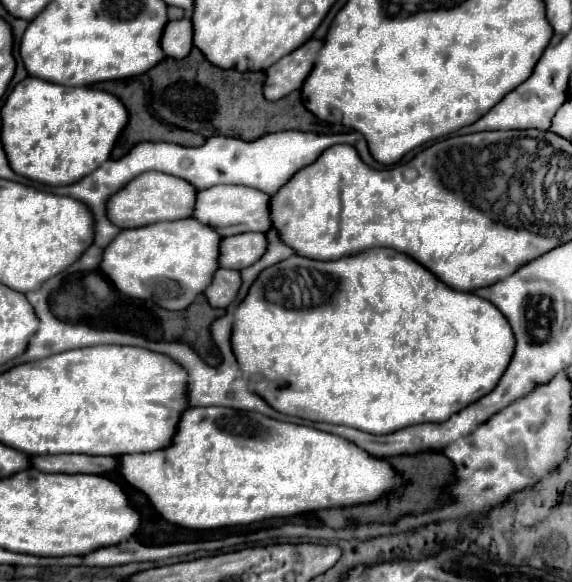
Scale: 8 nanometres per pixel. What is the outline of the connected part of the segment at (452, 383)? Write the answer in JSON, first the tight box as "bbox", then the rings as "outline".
{"bbox":[230,247,514,435],"outline":[[[386,247],[366,249],[336,261],[314,261],[300,255],[292,255],[264,269],[250,285],[248,295],[236,307],[230,341],[232,341],[232,353],[236,353],[236,361],[242,369],[242,377],[248,381],[252,393],[264,397],[264,401],[278,413],[296,415],[310,421],[348,425],[354,429],[364,429],[368,433],[380,433],[380,435],[394,433],[396,429],[404,429],[408,425],[416,425],[424,421],[428,423],[446,421],[452,413],[458,413],[460,409],[468,407],[470,403],[490,393],[498,385],[514,353],[514,337],[510,323],[496,307],[490,305],[490,301],[484,301],[474,293],[454,291],[408,255]]]}

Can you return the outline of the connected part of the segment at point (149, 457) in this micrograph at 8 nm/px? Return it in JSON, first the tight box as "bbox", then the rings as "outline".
{"bbox":[116,407,404,529],"outline":[[[190,407],[184,411],[184,417],[180,417],[180,425],[176,427],[176,437],[172,437],[172,445],[168,449],[160,449],[160,453],[140,453],[140,457],[116,457],[120,461],[120,475],[126,483],[130,483],[134,489],[142,491],[152,507],[160,513],[162,519],[186,527],[186,529],[220,529],[220,527],[234,527],[234,525],[250,525],[256,521],[272,519],[272,517],[288,517],[288,515],[298,515],[298,513],[308,513],[308,511],[318,511],[318,509],[330,509],[330,507],[348,507],[356,503],[370,503],[376,501],[378,497],[398,489],[404,481],[402,477],[382,459],[372,457],[352,445],[350,441],[330,435],[312,427],[304,425],[294,425],[278,419],[264,417],[260,413],[246,413],[246,411],[236,411],[236,409],[226,409],[226,407]]]}

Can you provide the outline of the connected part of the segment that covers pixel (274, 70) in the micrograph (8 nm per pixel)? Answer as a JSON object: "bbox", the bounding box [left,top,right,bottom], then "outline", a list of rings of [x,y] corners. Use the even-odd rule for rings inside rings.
{"bbox":[264,39,322,101],"outline":[[[310,39],[300,49],[282,57],[276,65],[268,67],[264,81],[264,97],[278,101],[292,91],[298,91],[314,67],[314,61],[322,49],[322,41]]]}

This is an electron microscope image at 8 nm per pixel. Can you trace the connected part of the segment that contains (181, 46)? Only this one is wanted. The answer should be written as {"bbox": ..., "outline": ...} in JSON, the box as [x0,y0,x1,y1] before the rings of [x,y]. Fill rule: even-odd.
{"bbox":[160,19,192,59],"outline":[[[174,19],[168,21],[164,33],[160,37],[160,47],[166,57],[184,59],[192,49],[192,23],[190,19]]]}

